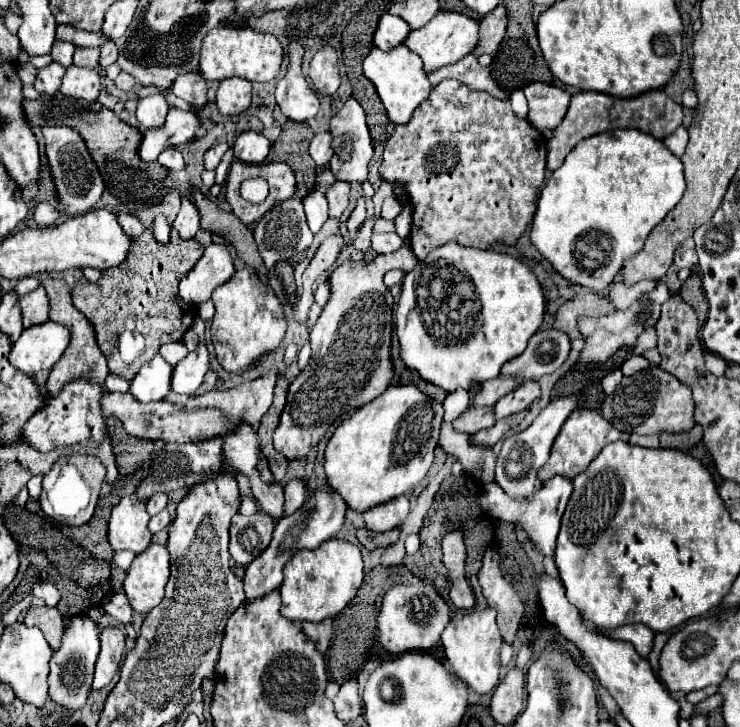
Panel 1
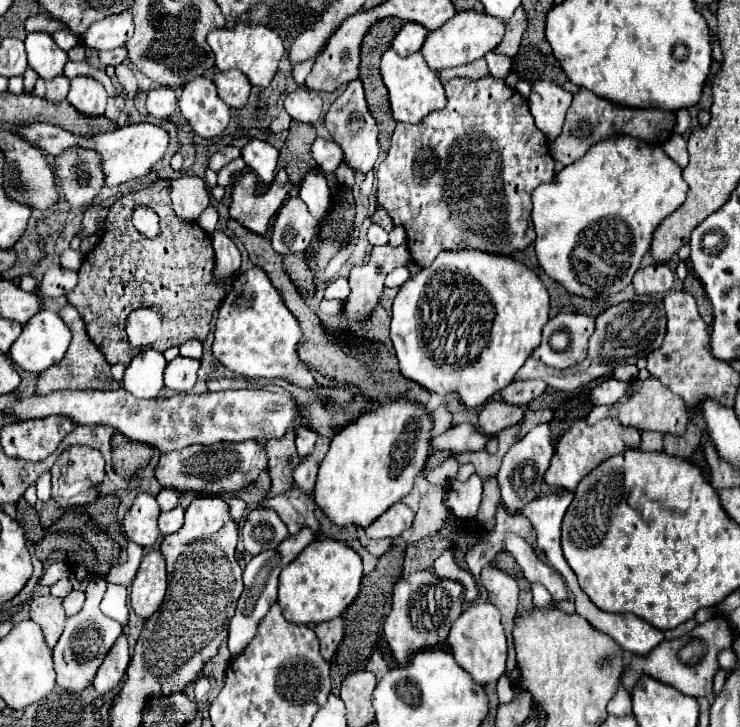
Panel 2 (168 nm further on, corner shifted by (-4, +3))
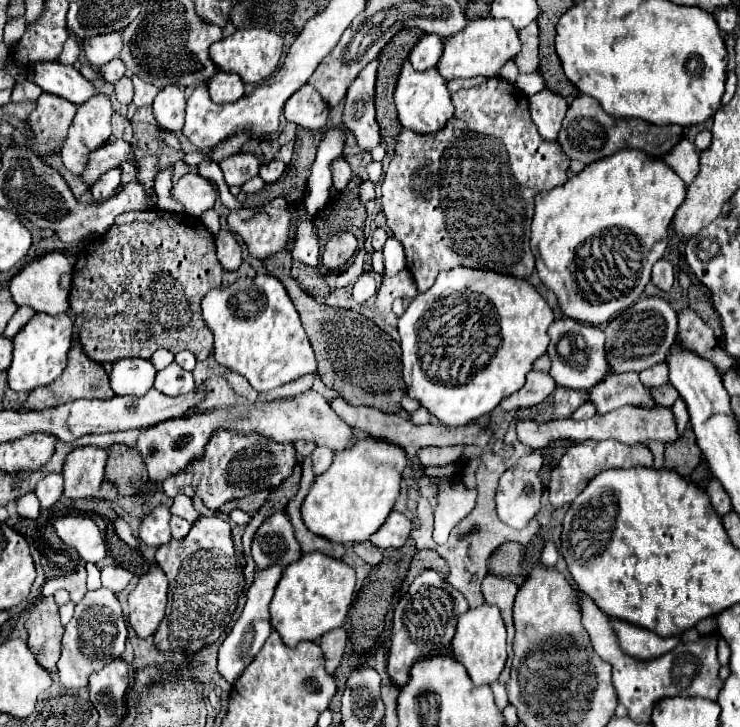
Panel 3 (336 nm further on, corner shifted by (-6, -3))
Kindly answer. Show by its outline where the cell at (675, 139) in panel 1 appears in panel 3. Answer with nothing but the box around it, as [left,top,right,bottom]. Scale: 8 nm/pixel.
[663,139,699,185]

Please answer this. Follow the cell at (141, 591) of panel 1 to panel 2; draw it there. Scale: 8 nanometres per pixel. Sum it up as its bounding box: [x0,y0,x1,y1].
[131,551,167,619]

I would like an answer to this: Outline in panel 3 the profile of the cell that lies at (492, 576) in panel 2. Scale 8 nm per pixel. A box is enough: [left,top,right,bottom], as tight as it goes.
[481,575,519,639]

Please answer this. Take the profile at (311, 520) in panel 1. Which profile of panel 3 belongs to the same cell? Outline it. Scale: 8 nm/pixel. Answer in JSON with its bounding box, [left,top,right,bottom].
[219,565,283,685]

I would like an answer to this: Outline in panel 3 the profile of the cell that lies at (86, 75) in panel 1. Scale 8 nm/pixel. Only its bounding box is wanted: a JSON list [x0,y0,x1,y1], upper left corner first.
[61,93,111,175]

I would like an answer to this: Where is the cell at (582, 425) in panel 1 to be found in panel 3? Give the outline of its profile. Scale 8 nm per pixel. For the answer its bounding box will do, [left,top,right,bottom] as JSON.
[547,441,653,507]

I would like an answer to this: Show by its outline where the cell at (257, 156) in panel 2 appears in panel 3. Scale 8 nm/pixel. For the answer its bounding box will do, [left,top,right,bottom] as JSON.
[259,159,285,183]

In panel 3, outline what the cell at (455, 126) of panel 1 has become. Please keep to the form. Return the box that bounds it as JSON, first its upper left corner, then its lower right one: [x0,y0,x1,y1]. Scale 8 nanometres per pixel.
[381,77,569,291]

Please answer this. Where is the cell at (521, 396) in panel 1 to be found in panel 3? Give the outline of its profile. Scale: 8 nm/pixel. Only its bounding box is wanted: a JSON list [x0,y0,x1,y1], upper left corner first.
[501,371,555,411]

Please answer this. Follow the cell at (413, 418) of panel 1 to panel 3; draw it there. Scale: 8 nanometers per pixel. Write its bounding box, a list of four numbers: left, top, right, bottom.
[303,439,407,543]

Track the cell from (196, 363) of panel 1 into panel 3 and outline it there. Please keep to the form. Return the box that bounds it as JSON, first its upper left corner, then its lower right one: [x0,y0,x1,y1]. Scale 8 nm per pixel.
[155,363,195,397]

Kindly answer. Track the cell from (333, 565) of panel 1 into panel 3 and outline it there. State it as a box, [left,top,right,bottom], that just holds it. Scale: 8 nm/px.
[269,553,357,647]

